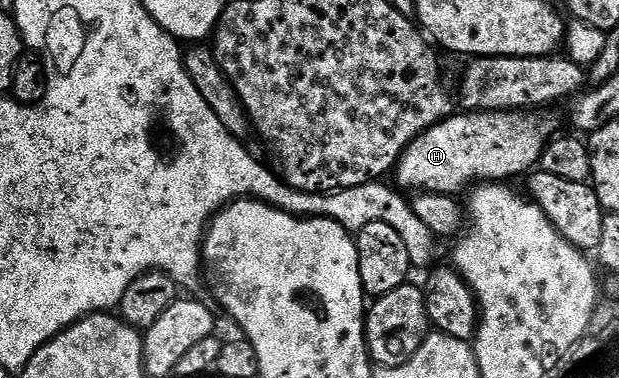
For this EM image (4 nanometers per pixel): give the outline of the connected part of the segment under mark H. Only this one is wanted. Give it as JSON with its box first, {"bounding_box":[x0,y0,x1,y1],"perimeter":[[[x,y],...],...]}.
{"bounding_box":[395,110,555,196],"perimeter":[[[523,110],[454,112],[427,128],[401,153],[395,167],[396,185],[405,192],[457,196],[474,183],[502,183],[528,175],[555,134],[552,120],[541,114]]]}

